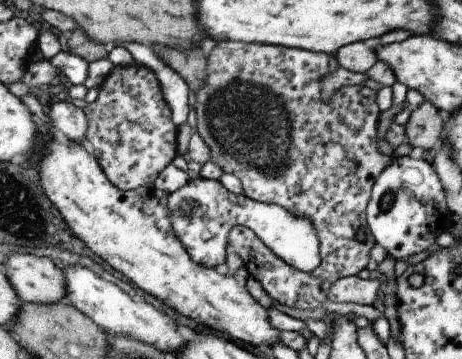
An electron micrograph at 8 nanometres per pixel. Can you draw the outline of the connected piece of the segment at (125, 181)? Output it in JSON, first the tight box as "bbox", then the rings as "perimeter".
{"bbox":[82,63,178,191],"perimeter":[[[134,63],[124,68],[115,66],[98,89],[96,100],[85,103],[82,109],[88,121],[85,139],[92,144],[98,164],[108,180],[122,191],[153,185],[160,172],[178,155],[176,150],[178,126],[171,119],[171,108],[161,93],[162,89],[156,73],[148,67]]]}

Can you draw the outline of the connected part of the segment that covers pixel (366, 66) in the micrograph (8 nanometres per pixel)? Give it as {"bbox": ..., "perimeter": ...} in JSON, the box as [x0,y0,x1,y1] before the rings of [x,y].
{"bbox":[334,40,379,73],"perimeter":[[[372,40],[356,41],[339,48],[334,56],[343,69],[353,73],[367,73],[379,59],[375,46],[376,42]]]}

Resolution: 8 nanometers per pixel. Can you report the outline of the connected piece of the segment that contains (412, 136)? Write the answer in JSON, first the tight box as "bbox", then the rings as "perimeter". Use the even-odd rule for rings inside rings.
{"bbox":[405,100,445,150],"perimeter":[[[429,100],[412,109],[405,126],[411,146],[420,146],[424,150],[439,147],[445,121],[444,112],[439,111]]]}

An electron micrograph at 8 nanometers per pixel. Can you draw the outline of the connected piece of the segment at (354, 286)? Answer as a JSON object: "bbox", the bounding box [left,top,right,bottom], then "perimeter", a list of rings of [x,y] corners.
{"bbox":[327,275,378,305],"perimeter":[[[358,275],[338,279],[327,292],[329,302],[356,302],[372,305],[377,298],[378,282]]]}

